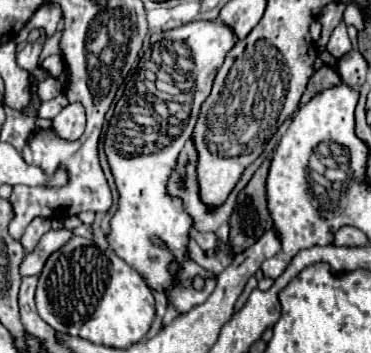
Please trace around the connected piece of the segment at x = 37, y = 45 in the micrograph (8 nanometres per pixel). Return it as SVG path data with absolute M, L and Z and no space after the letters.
M41 36L39 40L35 42L27 42L27 46L17 54L17 64L19 68L31 72L35 70L35 66L39 64L39 54L43 50L43 44L45 44L45 36Z

